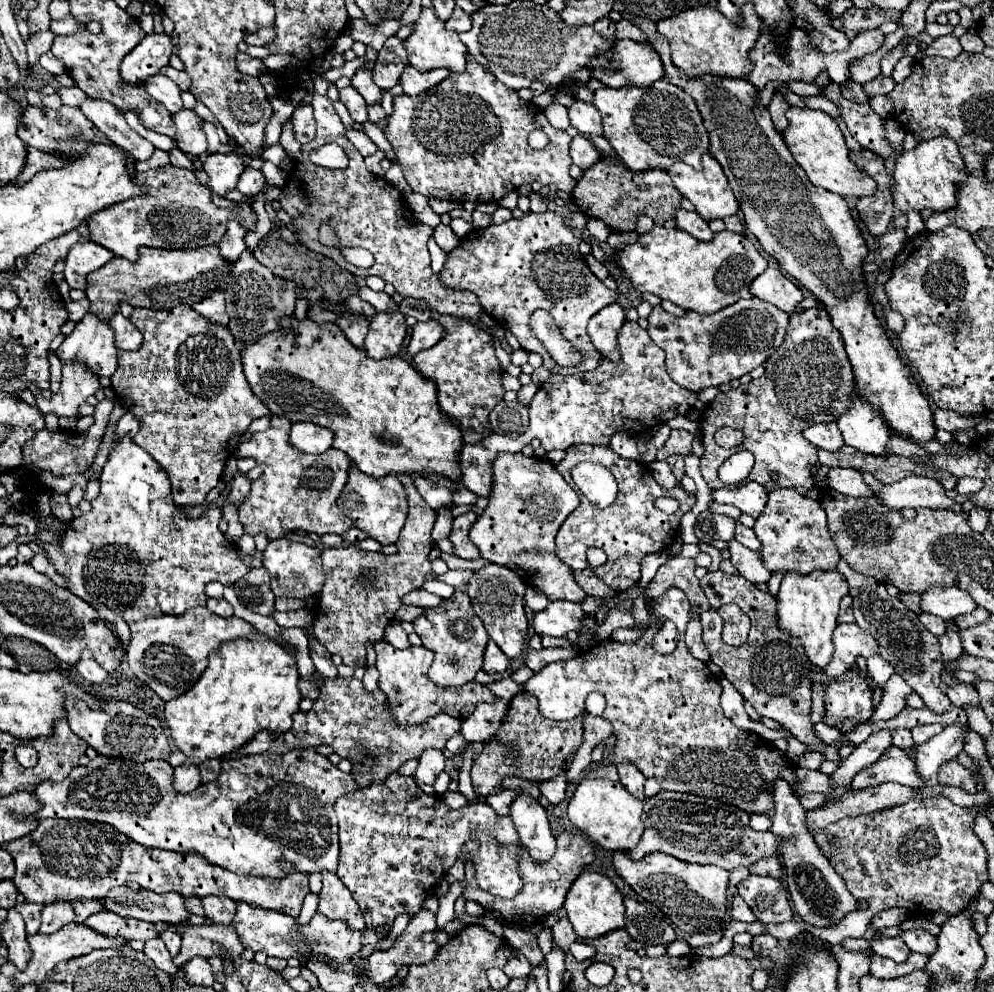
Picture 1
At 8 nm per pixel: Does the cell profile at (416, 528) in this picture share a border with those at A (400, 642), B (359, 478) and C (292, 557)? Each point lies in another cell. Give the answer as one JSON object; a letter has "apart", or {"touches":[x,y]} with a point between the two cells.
{"A":{"touches":[386,627]},"B":{"touches":[405,493]},"C":{"touches":[323,571]}}

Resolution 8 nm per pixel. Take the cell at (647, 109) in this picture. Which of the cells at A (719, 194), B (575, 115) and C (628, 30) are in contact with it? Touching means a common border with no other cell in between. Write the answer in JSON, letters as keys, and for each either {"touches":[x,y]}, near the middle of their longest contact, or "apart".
{"A":{"touches":[688,163]},"B":{"touches":[600,118]},"C":"apart"}

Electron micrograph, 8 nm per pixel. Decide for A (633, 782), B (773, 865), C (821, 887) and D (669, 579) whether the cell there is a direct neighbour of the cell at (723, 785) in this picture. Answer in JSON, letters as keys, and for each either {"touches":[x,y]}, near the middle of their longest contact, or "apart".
{"A":{"touches":[633,764]},"B":"apart","C":{"touches":[773,786]},"D":{"touches":[668,591]}}

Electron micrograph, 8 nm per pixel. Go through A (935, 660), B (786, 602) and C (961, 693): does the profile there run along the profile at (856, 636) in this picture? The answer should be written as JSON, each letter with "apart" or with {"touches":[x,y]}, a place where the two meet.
{"A":{"touches":[870,634]},"B":{"touches":[833,646]},"C":"apart"}

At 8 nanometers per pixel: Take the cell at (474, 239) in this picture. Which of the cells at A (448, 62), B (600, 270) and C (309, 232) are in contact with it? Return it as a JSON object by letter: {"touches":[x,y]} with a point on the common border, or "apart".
{"A":"apart","B":{"touches":[592,270]},"C":{"touches":[460,291]}}

